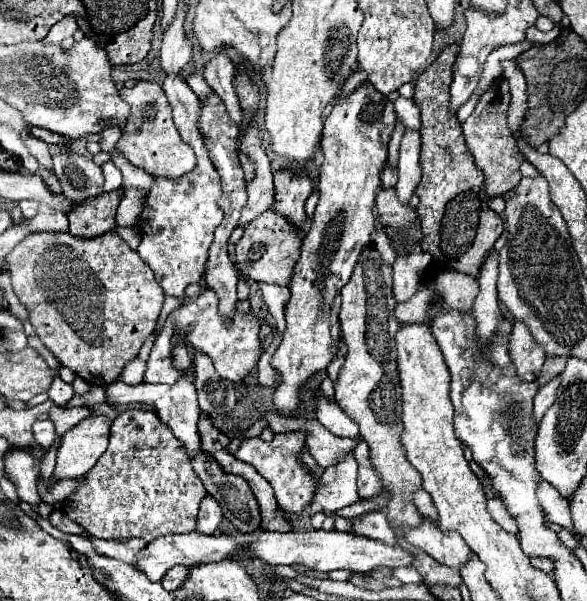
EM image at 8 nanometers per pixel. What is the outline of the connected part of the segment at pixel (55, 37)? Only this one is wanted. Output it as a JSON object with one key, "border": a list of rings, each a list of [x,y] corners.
{"border":[[[64,17],[60,23],[56,23],[52,29],[50,29],[50,33],[48,33],[48,37],[46,39],[42,39],[44,43],[56,43],[56,45],[60,45],[66,37],[72,37],[72,33],[76,31],[78,27],[76,27],[76,21],[72,21],[72,17]]]}

